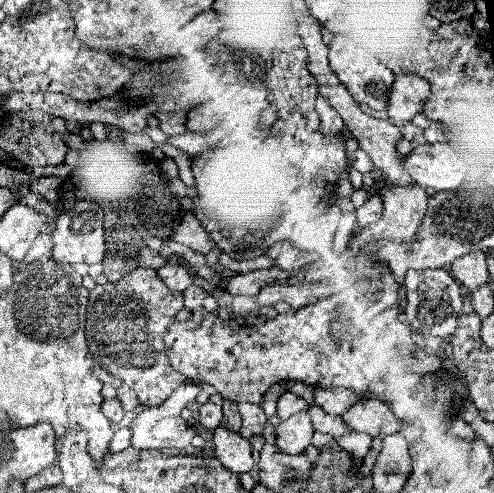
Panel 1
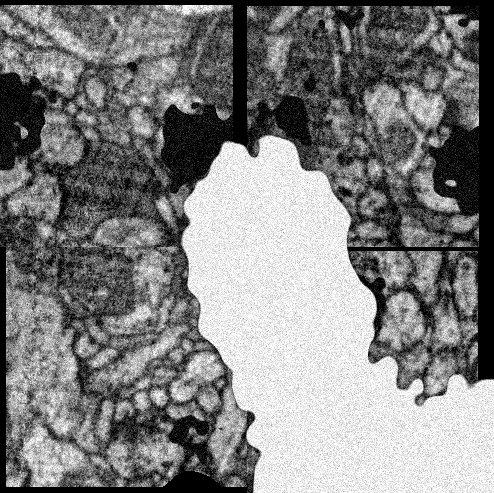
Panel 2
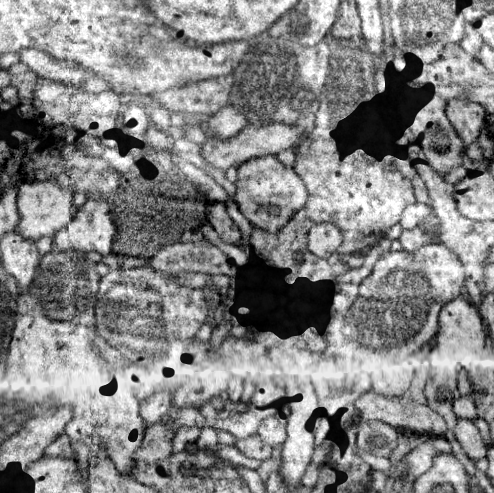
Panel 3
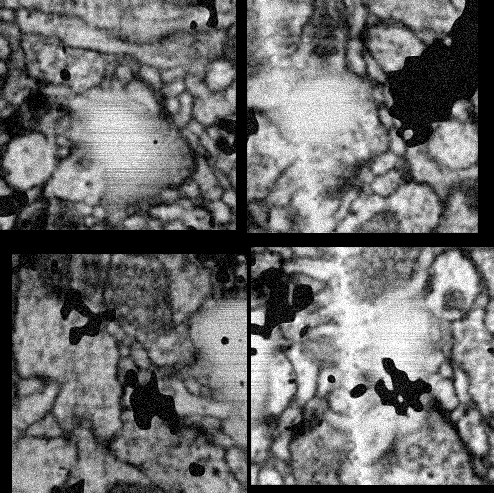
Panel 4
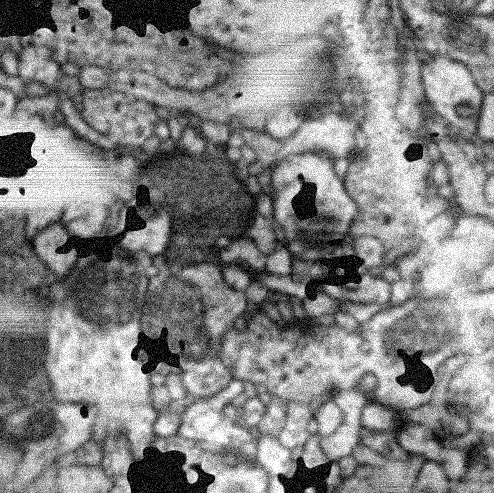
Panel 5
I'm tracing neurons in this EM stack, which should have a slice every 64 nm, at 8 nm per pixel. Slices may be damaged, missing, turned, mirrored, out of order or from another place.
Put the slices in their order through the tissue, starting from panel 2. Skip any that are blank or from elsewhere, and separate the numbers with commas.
2, 3, 4, 5, 1

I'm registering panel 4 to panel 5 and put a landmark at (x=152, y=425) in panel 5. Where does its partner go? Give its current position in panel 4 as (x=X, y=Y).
(x=116, y=396)

